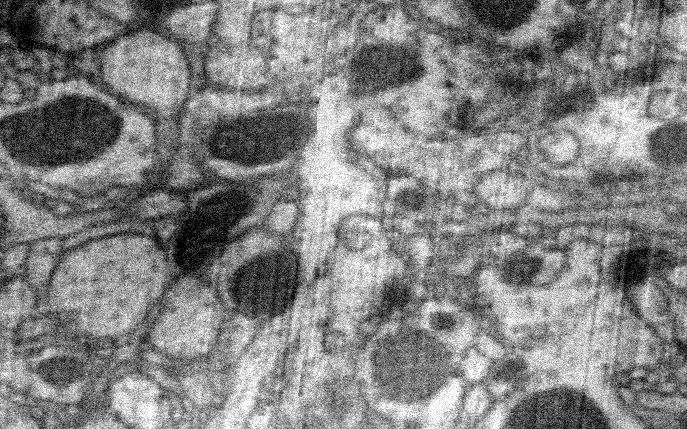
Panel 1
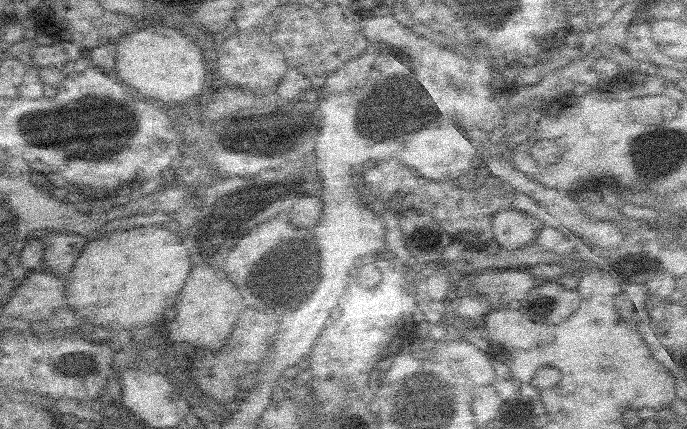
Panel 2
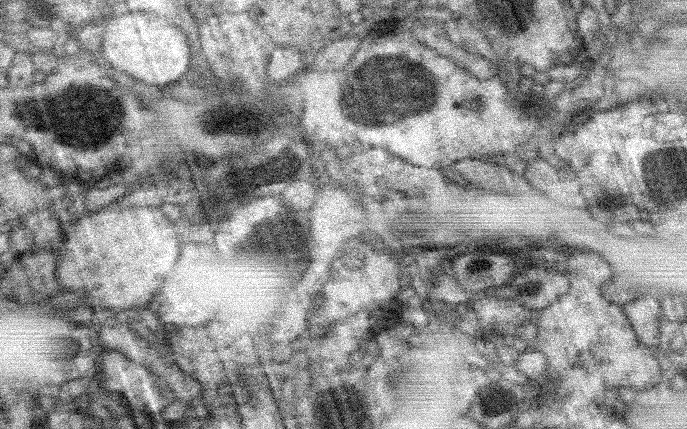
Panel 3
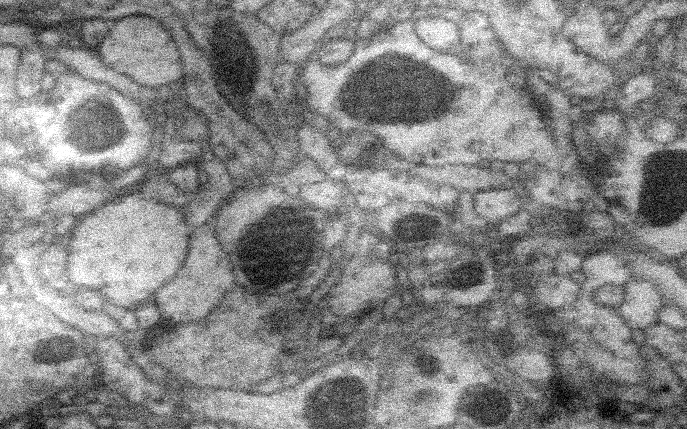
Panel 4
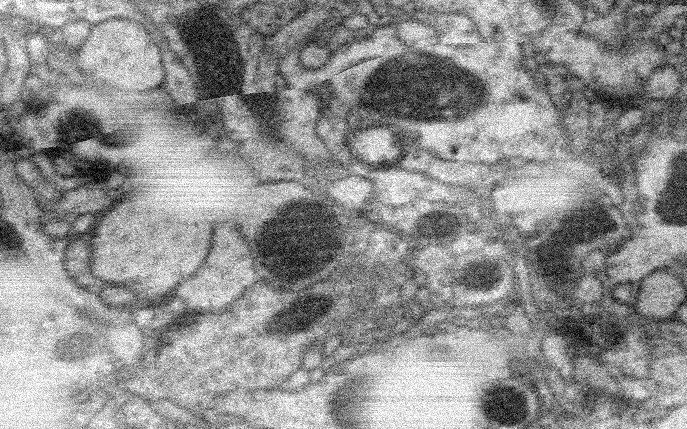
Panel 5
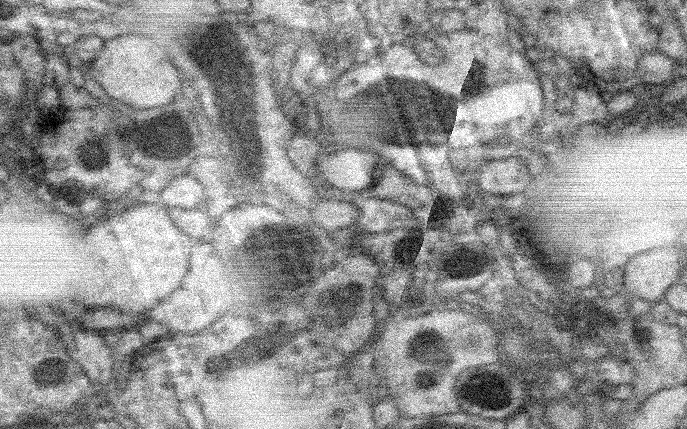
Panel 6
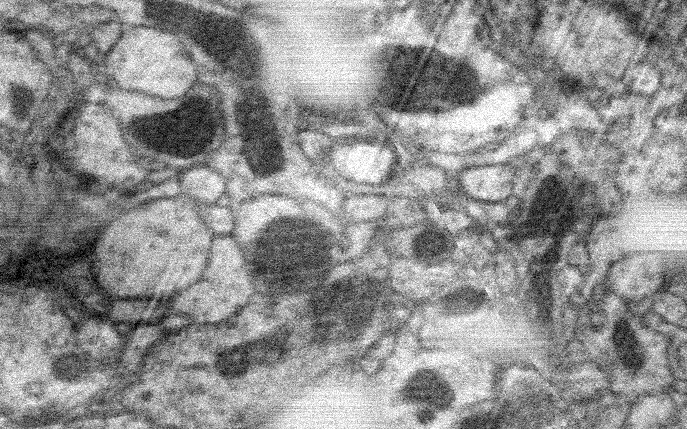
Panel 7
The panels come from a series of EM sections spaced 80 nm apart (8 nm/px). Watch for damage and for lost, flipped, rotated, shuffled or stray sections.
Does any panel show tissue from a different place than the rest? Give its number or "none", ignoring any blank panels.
none

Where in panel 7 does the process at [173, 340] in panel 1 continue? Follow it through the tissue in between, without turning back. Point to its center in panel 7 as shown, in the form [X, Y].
[227, 287]

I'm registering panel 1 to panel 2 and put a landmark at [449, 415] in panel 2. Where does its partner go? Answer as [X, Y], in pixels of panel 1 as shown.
[437, 376]

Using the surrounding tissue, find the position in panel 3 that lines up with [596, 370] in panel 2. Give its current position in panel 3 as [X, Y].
[582, 353]

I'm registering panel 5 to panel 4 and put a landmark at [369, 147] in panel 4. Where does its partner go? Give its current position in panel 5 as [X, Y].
[388, 143]

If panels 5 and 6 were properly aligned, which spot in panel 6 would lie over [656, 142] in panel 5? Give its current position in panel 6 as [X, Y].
[644, 125]

